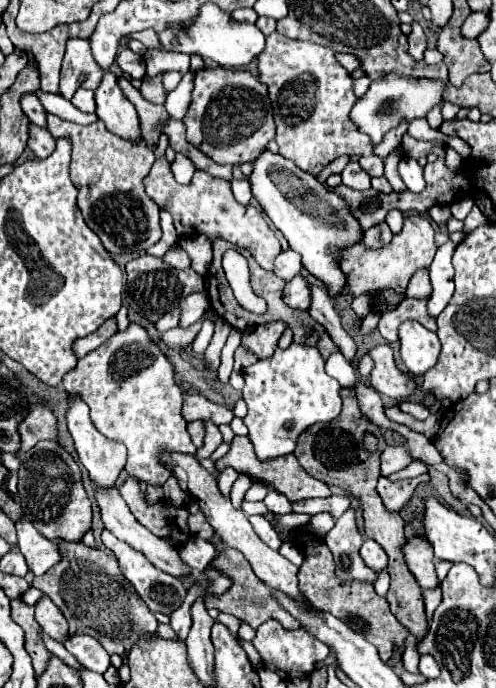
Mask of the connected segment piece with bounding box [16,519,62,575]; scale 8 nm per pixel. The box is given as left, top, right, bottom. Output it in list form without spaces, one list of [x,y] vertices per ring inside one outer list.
[[[18,519],[16,529],[18,549],[28,559],[28,565],[32,567],[34,575],[44,575],[52,565],[56,565],[62,559],[58,545],[54,541],[44,539],[26,519]]]

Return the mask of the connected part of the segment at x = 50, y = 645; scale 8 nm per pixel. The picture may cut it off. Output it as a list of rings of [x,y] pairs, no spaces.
[[[40,633],[40,635],[42,635],[42,641],[44,641],[44,645],[46,645],[46,649],[48,649],[50,653],[58,655],[66,665],[74,667],[76,671],[78,671],[78,669],[82,669],[82,665],[76,661],[76,657],[72,657],[72,655],[66,651],[66,647],[64,647],[62,643],[58,643],[58,641],[54,641],[54,639],[48,639],[44,633]]]

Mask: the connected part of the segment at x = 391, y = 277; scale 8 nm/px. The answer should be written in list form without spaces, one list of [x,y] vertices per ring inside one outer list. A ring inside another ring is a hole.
[[[410,215],[404,219],[404,229],[400,235],[394,235],[392,243],[382,249],[368,249],[364,243],[356,243],[348,247],[340,259],[342,271],[348,275],[348,289],[354,297],[360,297],[364,293],[378,295],[382,289],[394,289],[394,291],[406,291],[406,285],[410,277],[418,269],[430,267],[434,253],[436,253],[436,243],[434,243],[434,229],[430,221],[422,215]]]

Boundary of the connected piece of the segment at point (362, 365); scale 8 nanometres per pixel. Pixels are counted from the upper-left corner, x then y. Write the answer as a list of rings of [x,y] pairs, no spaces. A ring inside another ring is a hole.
[[[366,354],[357,361],[357,366],[356,366],[357,374],[360,377],[368,378],[370,376],[373,367],[374,367],[373,360],[369,355]]]

